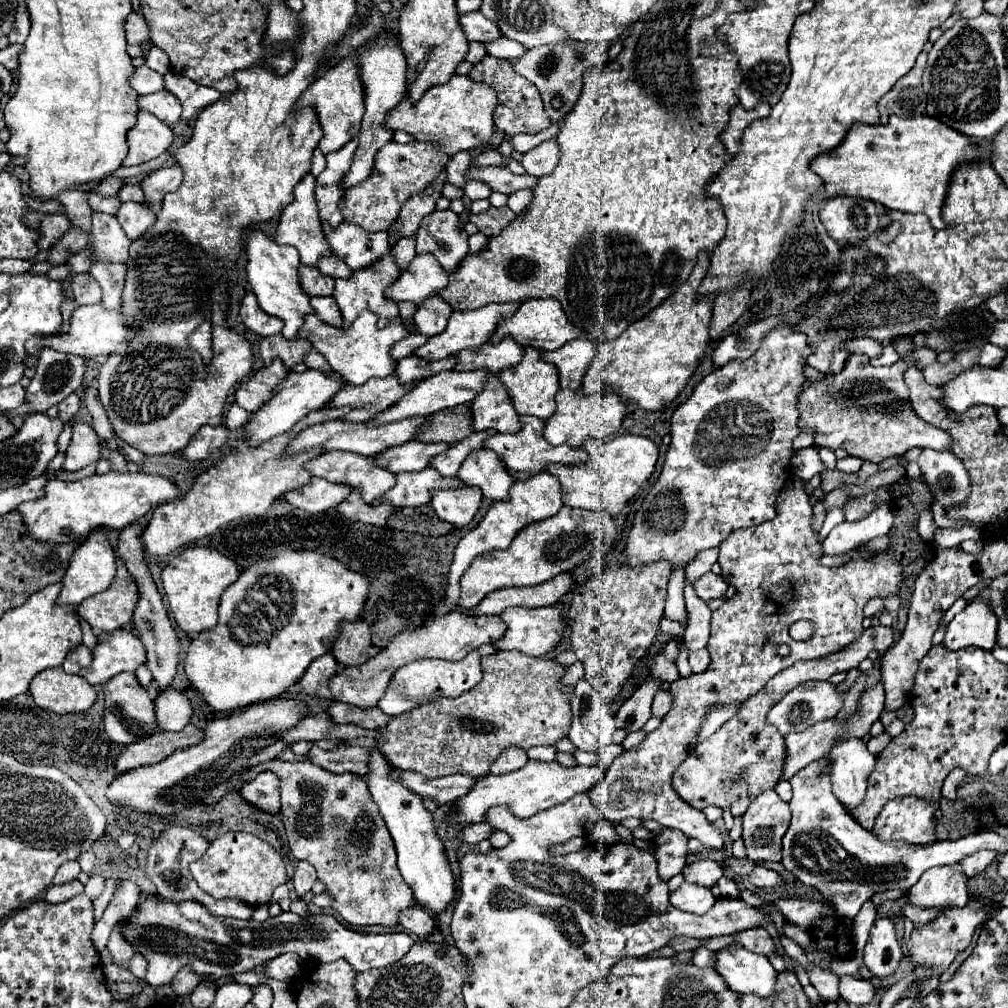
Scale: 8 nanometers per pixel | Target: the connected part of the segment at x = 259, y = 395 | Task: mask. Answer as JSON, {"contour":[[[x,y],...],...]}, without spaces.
{"contour":[[[275,358],[269,366],[263,366],[245,382],[241,382],[235,390],[235,402],[247,412],[255,412],[259,404],[267,402],[273,394],[273,388],[287,376],[287,368],[279,358]]]}

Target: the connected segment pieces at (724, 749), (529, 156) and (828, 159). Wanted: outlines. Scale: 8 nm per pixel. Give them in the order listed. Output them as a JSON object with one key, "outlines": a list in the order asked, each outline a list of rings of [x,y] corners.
{"outlines":[[[[871,626],[867,628],[855,642],[845,646],[843,650],[815,658],[815,660],[805,660],[805,662],[795,662],[795,666],[779,672],[759,694],[753,694],[747,698],[747,702],[741,706],[737,716],[733,716],[729,722],[725,722],[713,736],[707,740],[699,742],[687,760],[675,770],[671,784],[673,790],[693,808],[703,810],[705,806],[719,806],[723,810],[731,808],[733,816],[745,814],[749,804],[769,788],[775,788],[775,784],[781,780],[783,772],[783,758],[785,758],[785,740],[783,736],[767,724],[765,716],[783,694],[793,690],[797,684],[805,680],[829,680],[835,672],[847,672],[851,668],[857,668],[869,652],[887,652],[895,644],[893,638],[893,628],[891,626]]],[[[551,138],[547,142],[541,142],[539,148],[533,148],[527,154],[523,154],[521,164],[525,166],[527,174],[543,178],[555,170],[557,160],[559,160],[559,142],[557,138]]],[[[927,114],[913,118],[889,116],[889,124],[885,126],[851,126],[837,150],[817,156],[811,162],[811,170],[819,174],[827,186],[813,204],[817,206],[821,200],[839,194],[869,198],[881,202],[889,210],[925,214],[931,220],[931,226],[939,230],[945,226],[941,210],[951,176],[957,166],[967,162],[989,162],[989,158],[981,144],[971,142],[969,136]]]]}

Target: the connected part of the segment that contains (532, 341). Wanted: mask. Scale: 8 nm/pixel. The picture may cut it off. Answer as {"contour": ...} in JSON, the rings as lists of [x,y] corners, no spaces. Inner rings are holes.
{"contour":[[[555,298],[527,300],[527,302],[519,304],[517,310],[511,316],[507,316],[507,318],[503,318],[503,322],[499,322],[499,326],[495,328],[495,332],[489,336],[489,342],[491,344],[499,344],[505,336],[513,336],[513,340],[519,346],[523,346],[523,348],[529,346],[529,348],[539,348],[539,350],[557,350],[559,346],[563,346],[569,340],[583,338],[583,334],[579,332],[579,328],[575,328],[567,320],[561,304]]]}

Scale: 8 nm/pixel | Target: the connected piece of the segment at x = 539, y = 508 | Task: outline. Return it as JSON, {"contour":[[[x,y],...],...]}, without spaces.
{"contour":[[[539,472],[523,482],[515,482],[509,490],[509,496],[511,500],[507,502],[493,502],[491,508],[487,510],[485,518],[473,528],[469,530],[457,544],[455,548],[455,558],[453,558],[453,564],[451,564],[451,570],[449,570],[449,584],[447,584],[447,598],[445,598],[445,606],[437,606],[435,608],[435,614],[437,616],[443,616],[451,610],[455,610],[455,606],[459,604],[459,578],[463,576],[463,572],[467,570],[467,566],[473,562],[475,556],[483,554],[483,552],[489,552],[489,550],[505,550],[509,548],[511,540],[515,538],[515,534],[533,524],[533,522],[539,522],[543,518],[551,518],[559,512],[559,508],[563,506],[561,502],[561,484],[555,476],[551,476],[549,472]]]}

